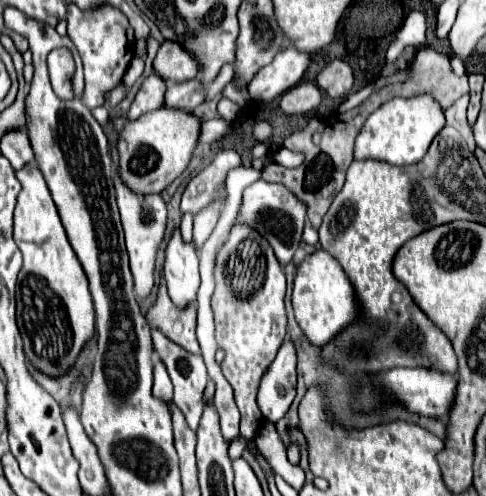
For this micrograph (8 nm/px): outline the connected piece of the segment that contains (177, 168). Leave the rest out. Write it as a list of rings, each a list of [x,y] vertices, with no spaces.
[[[159,108],[143,114],[137,120],[129,120],[119,132],[119,176],[123,184],[139,194],[159,194],[171,184],[189,164],[193,148],[197,146],[201,120],[191,112]]]

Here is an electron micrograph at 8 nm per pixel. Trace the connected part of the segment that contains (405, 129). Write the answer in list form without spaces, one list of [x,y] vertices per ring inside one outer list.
[[[423,94],[413,98],[393,98],[385,102],[381,108],[377,108],[363,124],[353,148],[353,158],[381,160],[393,166],[415,164],[425,156],[431,140],[439,134],[443,126],[445,126],[445,114],[431,96]]]

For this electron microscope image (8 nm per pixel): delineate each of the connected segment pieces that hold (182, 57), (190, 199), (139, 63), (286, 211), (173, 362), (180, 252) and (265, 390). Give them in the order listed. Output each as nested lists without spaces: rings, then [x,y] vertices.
[[[165,40],[153,60],[153,70],[165,82],[187,82],[199,74],[197,60],[177,42]]]
[[[221,150],[215,154],[209,166],[205,166],[195,178],[189,180],[183,200],[181,200],[181,212],[197,214],[201,208],[205,208],[215,196],[225,198],[225,176],[231,168],[241,166],[241,158],[235,150]]]
[[[147,55],[141,58],[132,58],[129,67],[127,68],[123,77],[123,82],[125,82],[125,85],[128,86],[128,89],[130,89],[133,86],[133,84],[143,73],[146,58]]]
[[[257,180],[249,188],[245,188],[241,210],[235,218],[235,224],[255,228],[261,236],[265,236],[265,240],[269,240],[279,262],[291,262],[291,258],[301,242],[305,218],[307,218],[305,204],[301,200],[297,200],[283,184],[271,184],[265,180]]]
[[[151,328],[151,336],[153,336],[153,350],[159,354],[159,358],[163,360],[165,368],[167,368],[167,374],[173,382],[173,388],[175,388],[175,396],[173,396],[173,402],[175,406],[183,412],[187,424],[191,430],[197,430],[199,426],[199,420],[201,420],[201,412],[203,412],[203,390],[205,390],[205,384],[209,380],[207,376],[207,368],[203,364],[203,356],[195,356],[191,352],[185,352],[185,348],[177,346],[175,342],[171,342],[167,336],[163,336],[159,330]]]
[[[179,226],[173,230],[165,246],[165,280],[171,300],[185,308],[197,300],[199,288],[199,258],[189,242],[183,242]]]
[[[287,338],[283,346],[279,348],[277,358],[271,362],[267,372],[263,374],[263,380],[257,392],[257,404],[265,420],[273,424],[287,414],[295,398],[295,380],[297,380],[295,364],[297,364],[295,346]]]

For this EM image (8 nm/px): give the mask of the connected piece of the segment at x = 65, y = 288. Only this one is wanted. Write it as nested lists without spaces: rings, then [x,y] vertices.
[[[31,162],[17,170],[15,176],[21,182],[21,192],[15,206],[13,238],[23,254],[17,280],[17,324],[31,364],[49,376],[61,376],[75,364],[77,354],[93,336],[95,310],[87,288],[87,276],[75,252],[71,252],[43,174]]]

